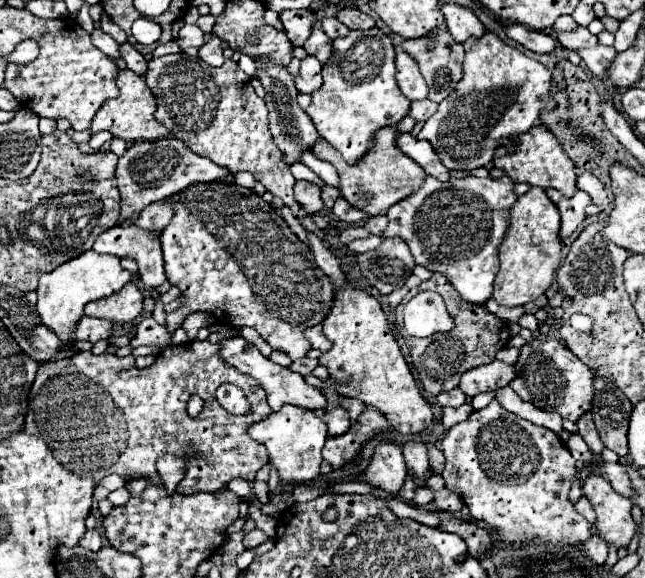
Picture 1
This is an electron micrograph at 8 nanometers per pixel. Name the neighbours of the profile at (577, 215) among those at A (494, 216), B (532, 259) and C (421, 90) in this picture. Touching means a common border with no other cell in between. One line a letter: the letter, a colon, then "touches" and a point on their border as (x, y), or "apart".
A: apart
B: touches (557, 210)
C: apart

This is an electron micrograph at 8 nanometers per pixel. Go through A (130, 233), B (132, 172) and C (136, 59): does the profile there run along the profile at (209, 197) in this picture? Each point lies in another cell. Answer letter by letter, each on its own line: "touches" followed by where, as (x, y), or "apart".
A: touches (162, 257)
B: touches (192, 183)
C: apart

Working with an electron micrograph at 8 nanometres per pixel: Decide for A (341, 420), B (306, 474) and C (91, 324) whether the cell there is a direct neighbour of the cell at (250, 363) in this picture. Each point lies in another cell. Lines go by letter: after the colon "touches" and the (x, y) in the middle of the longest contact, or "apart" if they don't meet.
A: touches (325, 401)
B: touches (294, 405)
C: apart

